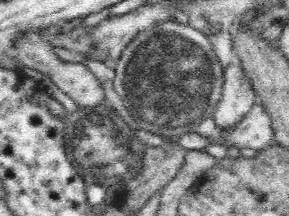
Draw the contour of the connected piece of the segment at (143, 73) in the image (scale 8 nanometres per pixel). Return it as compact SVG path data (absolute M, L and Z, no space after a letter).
M169 20L155 24L152 28L140 31L123 51L121 59L113 66L115 79L113 87L121 96L133 120L141 131L149 131L161 137L179 137L187 133L196 133L198 126L213 116L215 105L222 97L224 69L218 61L211 42L201 30L187 22Z

